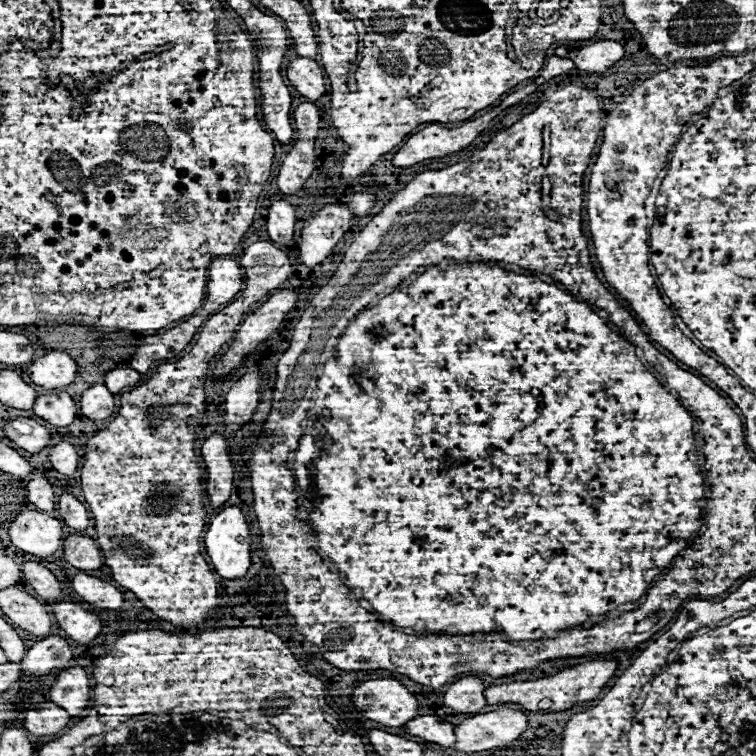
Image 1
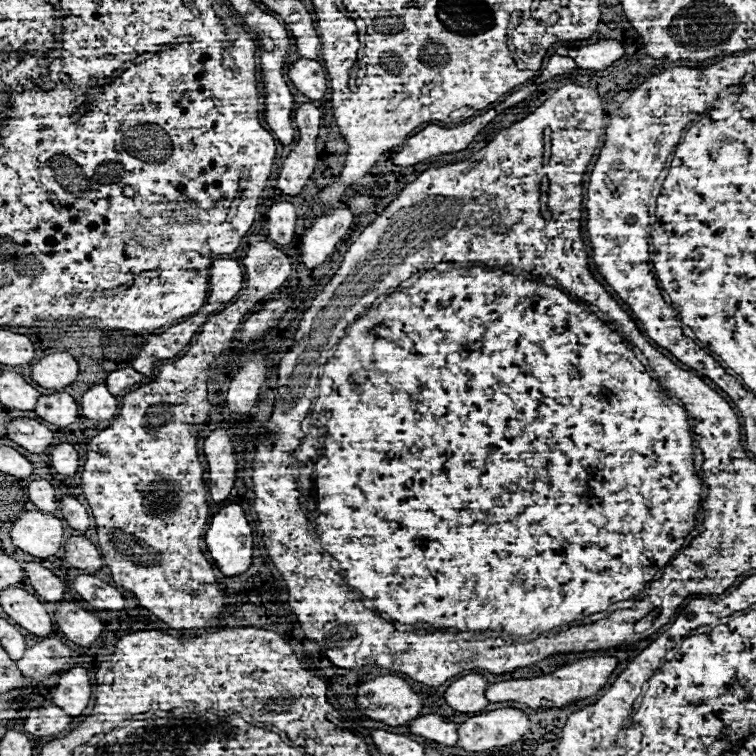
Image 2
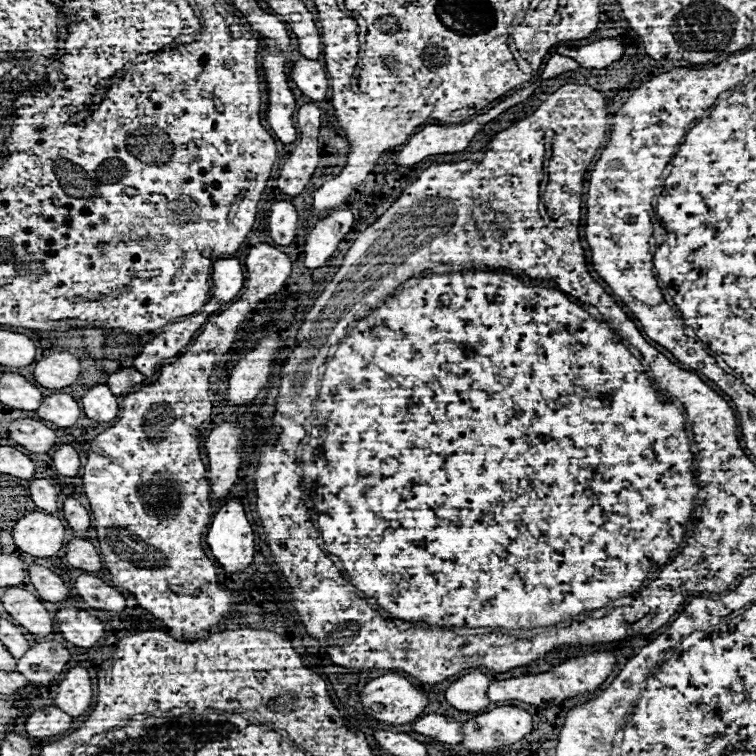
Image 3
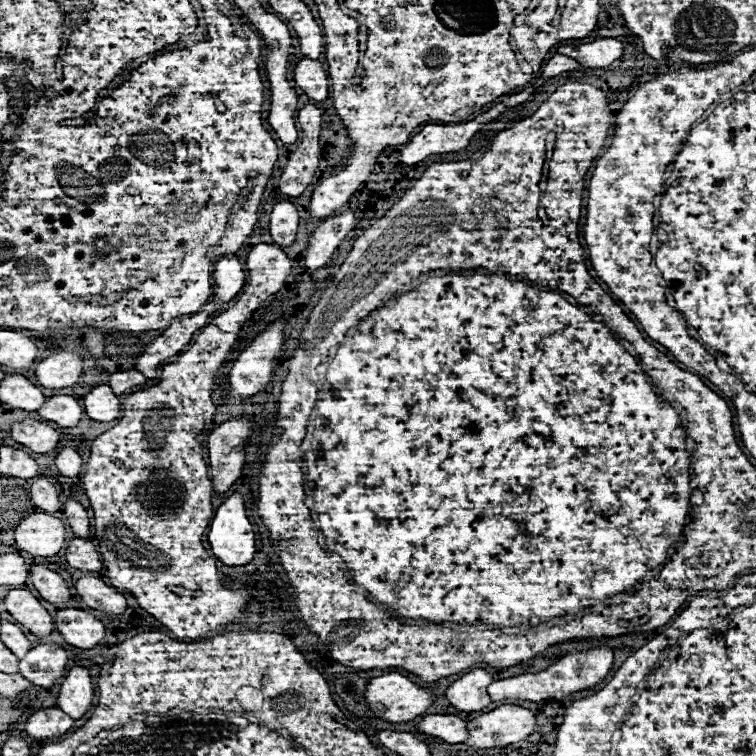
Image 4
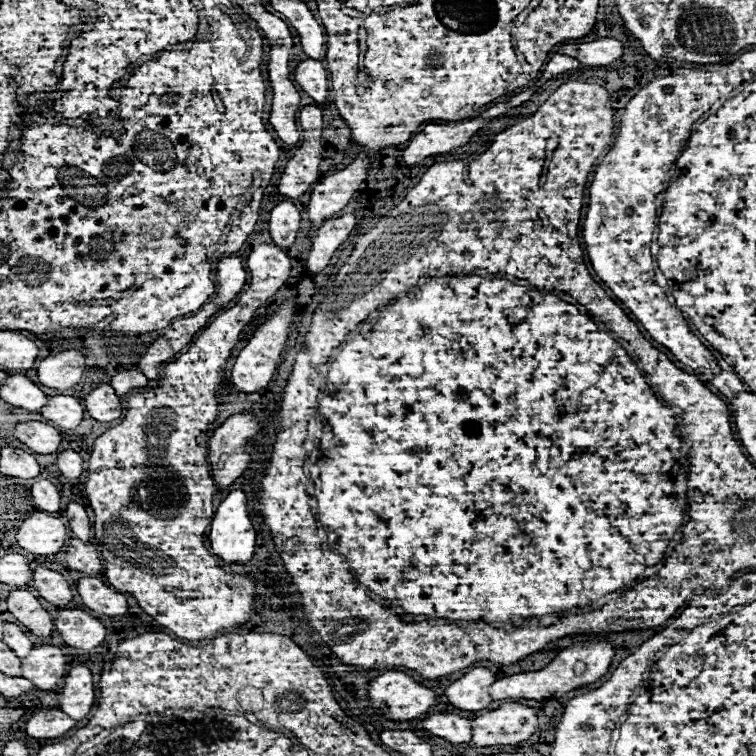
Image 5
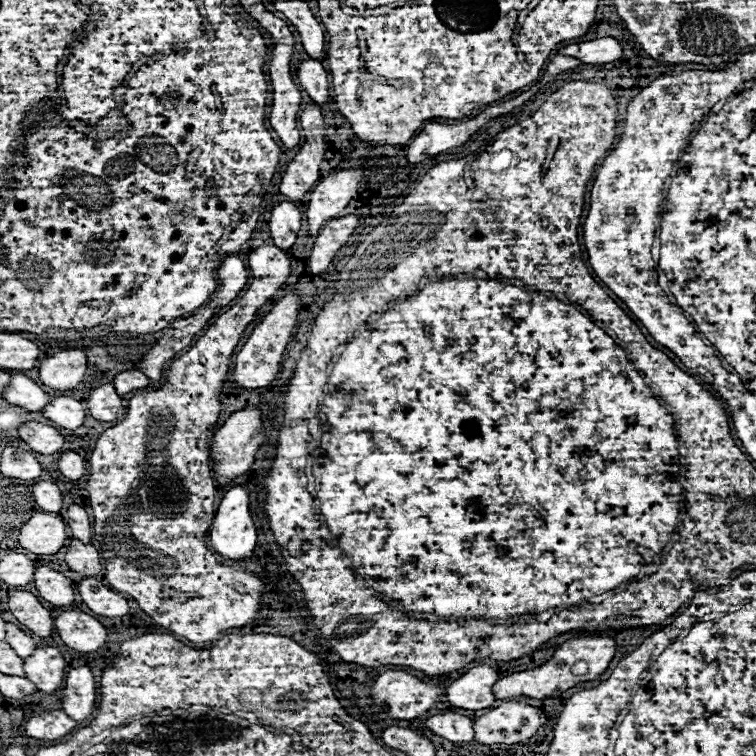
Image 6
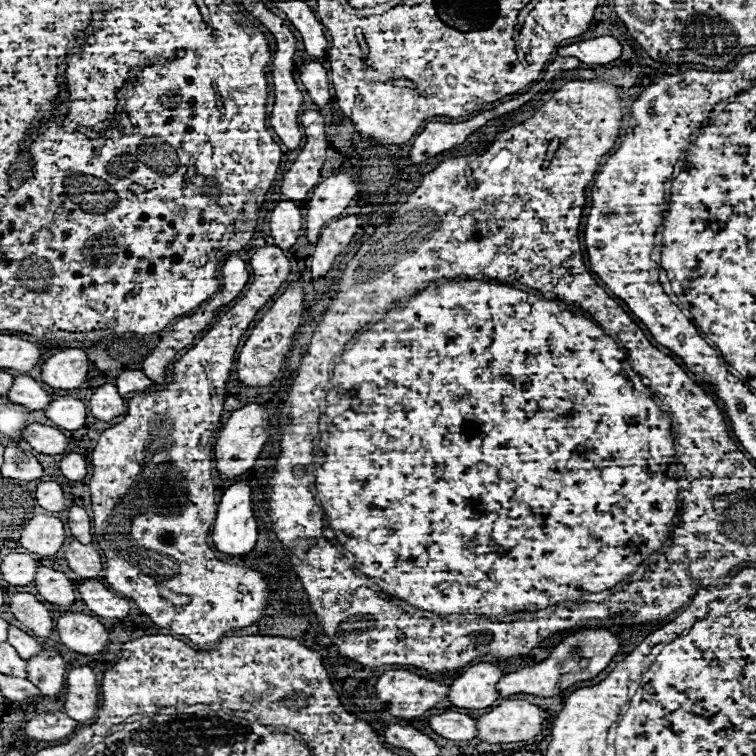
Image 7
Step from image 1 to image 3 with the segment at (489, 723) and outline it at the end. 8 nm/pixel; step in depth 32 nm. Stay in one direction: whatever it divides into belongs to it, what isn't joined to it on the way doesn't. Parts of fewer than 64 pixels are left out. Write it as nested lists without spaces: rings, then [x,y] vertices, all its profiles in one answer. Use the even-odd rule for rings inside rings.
[[[500,706],[496,710],[490,710],[464,722],[462,724],[464,740],[460,744],[472,752],[492,750],[514,744],[530,732],[532,716],[526,710],[514,706]]]

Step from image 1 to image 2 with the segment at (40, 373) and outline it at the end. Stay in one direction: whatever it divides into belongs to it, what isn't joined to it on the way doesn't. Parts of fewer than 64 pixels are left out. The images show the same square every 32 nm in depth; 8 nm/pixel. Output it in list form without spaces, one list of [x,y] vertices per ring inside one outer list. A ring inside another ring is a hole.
[[[54,352],[32,364],[32,380],[50,390],[70,386],[78,376],[78,362],[68,352]]]

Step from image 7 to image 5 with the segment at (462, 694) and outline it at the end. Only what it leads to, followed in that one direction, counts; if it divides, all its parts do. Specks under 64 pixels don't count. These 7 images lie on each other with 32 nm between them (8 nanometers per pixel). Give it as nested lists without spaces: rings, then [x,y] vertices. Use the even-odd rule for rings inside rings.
[[[472,668],[468,674],[446,688],[446,696],[450,704],[460,710],[484,710],[492,702],[488,688],[494,680],[494,672],[490,672],[488,668]]]

